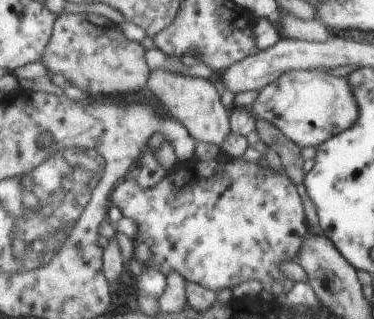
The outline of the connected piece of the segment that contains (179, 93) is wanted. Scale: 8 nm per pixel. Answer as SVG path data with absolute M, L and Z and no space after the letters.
M162 70L152 71L148 78L148 95L155 96L156 101L162 104L164 114L182 123L196 141L220 147L231 132L230 110L221 104L215 87L208 79L186 77Z

